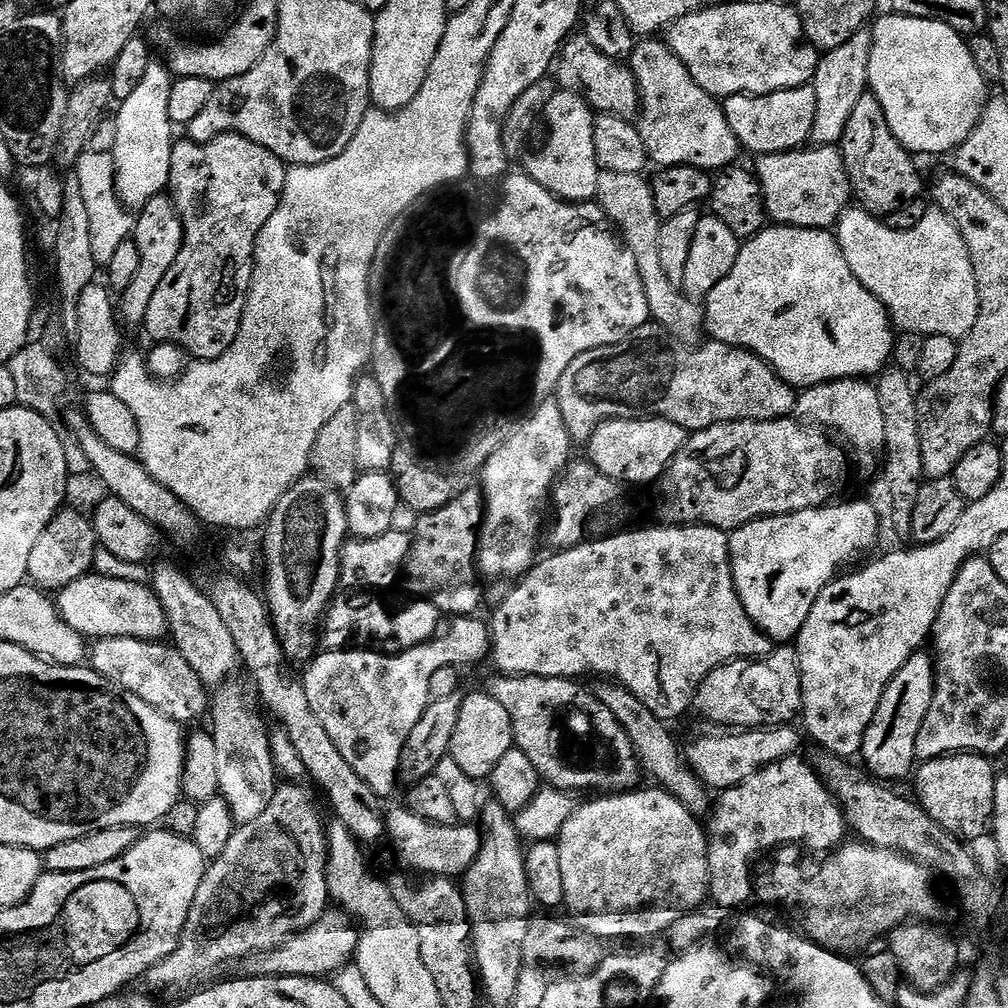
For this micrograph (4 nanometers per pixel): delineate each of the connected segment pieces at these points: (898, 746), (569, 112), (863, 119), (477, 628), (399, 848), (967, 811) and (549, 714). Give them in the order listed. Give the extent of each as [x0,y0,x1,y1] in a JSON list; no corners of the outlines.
[[863,650,936,782],[522,90,601,204],[839,90,924,218],[302,616,492,798],[386,806,482,878],[915,752,998,842],[490,674,642,794]]

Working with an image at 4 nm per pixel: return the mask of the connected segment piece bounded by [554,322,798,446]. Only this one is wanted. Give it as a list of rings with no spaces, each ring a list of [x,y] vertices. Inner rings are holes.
[[[649,322],[643,328],[634,330],[622,342],[595,348],[574,358],[562,374],[554,399],[562,410],[570,438],[577,445],[584,446],[599,424],[618,418],[666,418],[670,422],[678,422],[678,426],[685,428],[689,434],[735,420],[783,420],[795,413],[797,395],[797,389],[787,384],[776,369],[748,348],[714,339],[699,346],[683,344],[659,324]]]

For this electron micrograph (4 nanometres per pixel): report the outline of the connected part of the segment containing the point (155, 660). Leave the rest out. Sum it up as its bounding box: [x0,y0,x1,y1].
[86,638,209,726]

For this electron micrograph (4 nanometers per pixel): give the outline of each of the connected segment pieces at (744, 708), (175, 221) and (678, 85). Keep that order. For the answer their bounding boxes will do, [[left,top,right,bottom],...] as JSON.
[[694,646,804,730],[118,194,184,326],[630,38,742,174]]

